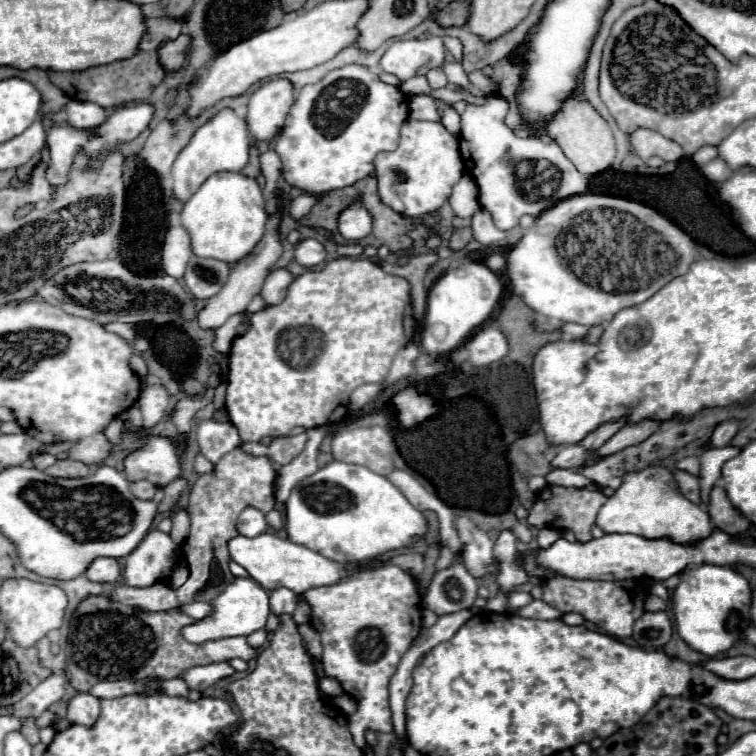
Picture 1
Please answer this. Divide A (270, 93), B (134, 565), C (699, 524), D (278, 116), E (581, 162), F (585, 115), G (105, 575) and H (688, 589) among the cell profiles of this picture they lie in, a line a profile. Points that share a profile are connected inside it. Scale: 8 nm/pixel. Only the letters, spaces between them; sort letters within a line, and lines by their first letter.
A D
B
C
E F
G
H

